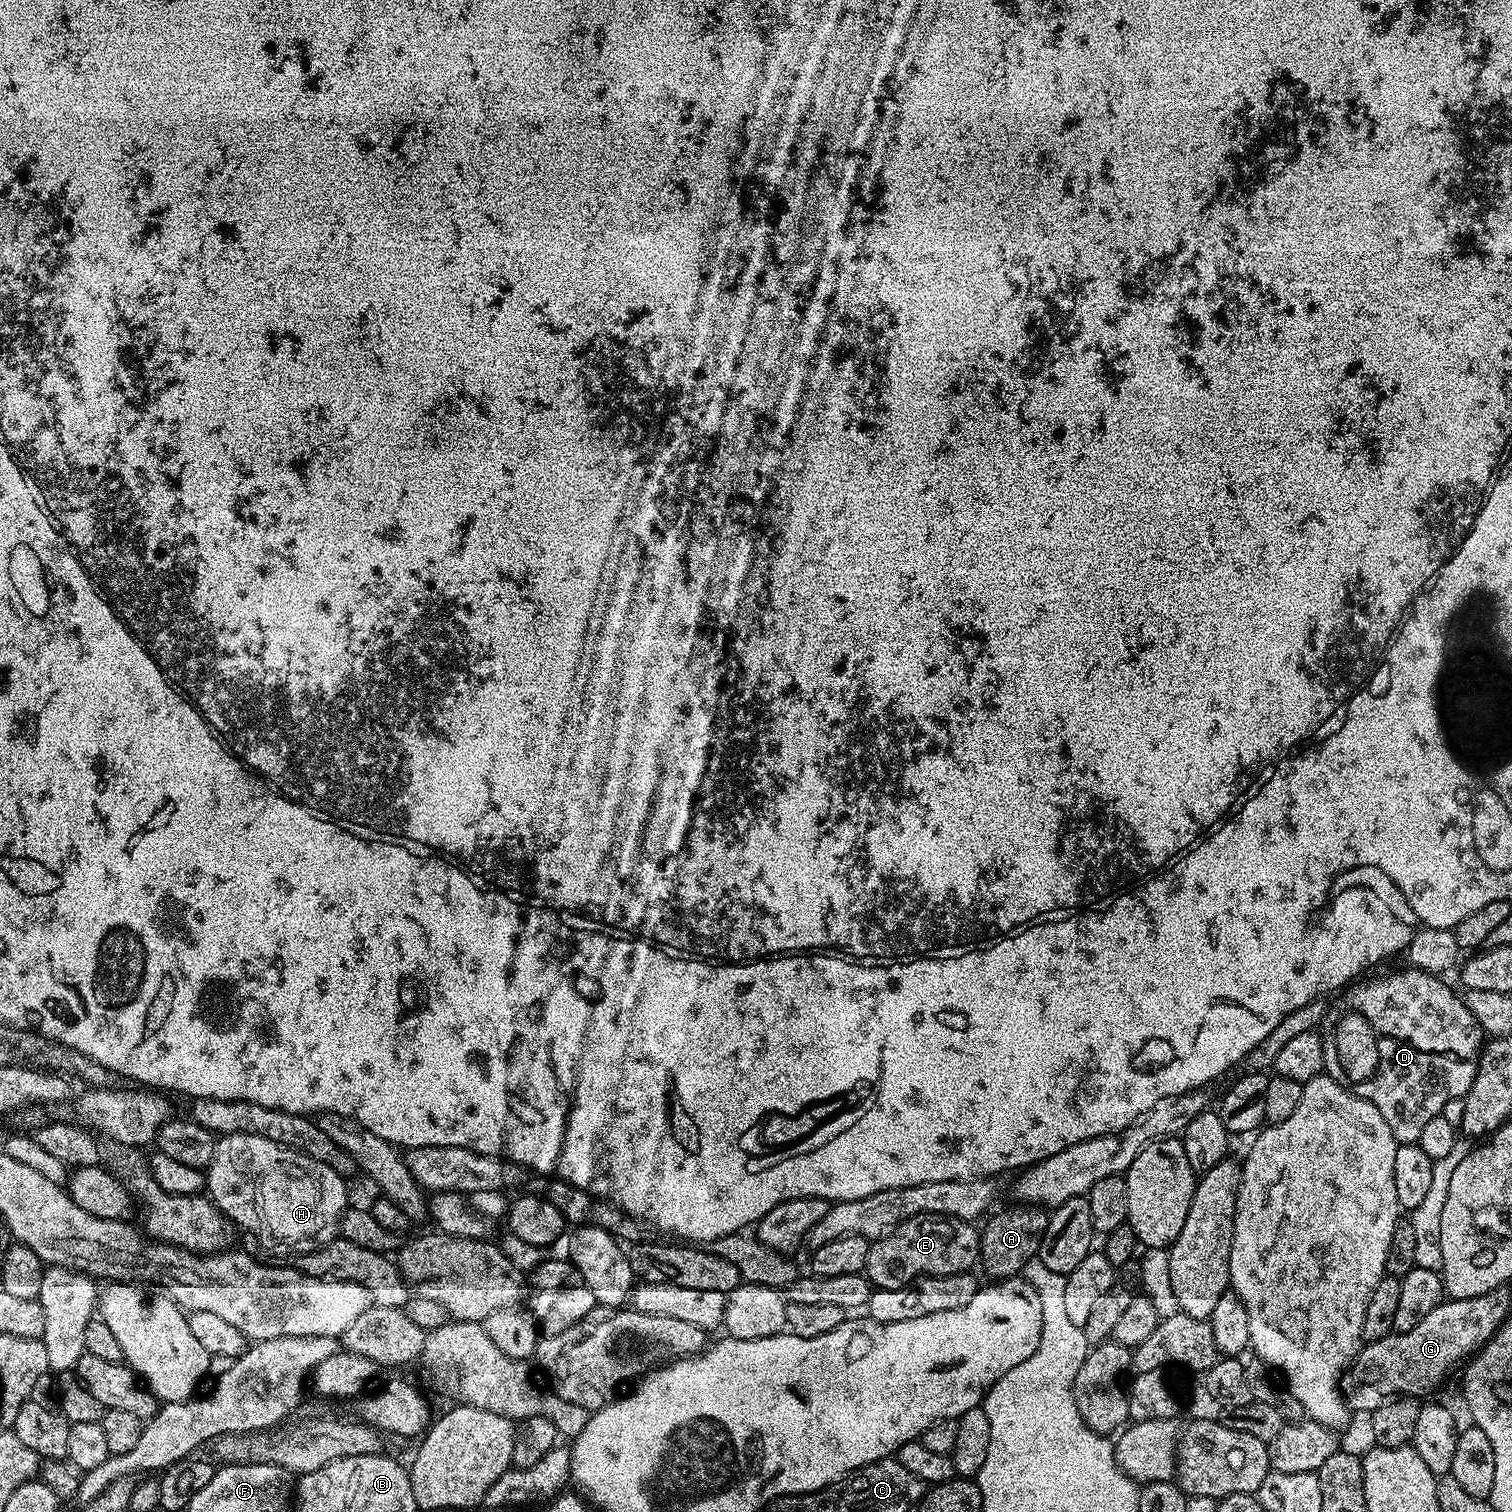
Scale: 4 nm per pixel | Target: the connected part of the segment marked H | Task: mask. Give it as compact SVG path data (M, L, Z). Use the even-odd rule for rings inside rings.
M258 1134L220 1136L206 1169L207 1195L233 1225L248 1228L253 1224L262 1239L277 1240L295 1254L318 1252L323 1245L337 1239L340 1218L350 1204L344 1184L347 1184L345 1177L330 1170L330 1166L314 1162L314 1158L306 1158L306 1154L298 1154L286 1146L278 1146L278 1142L269 1142ZM248 1200L252 1203L253 1220L248 1217Z

